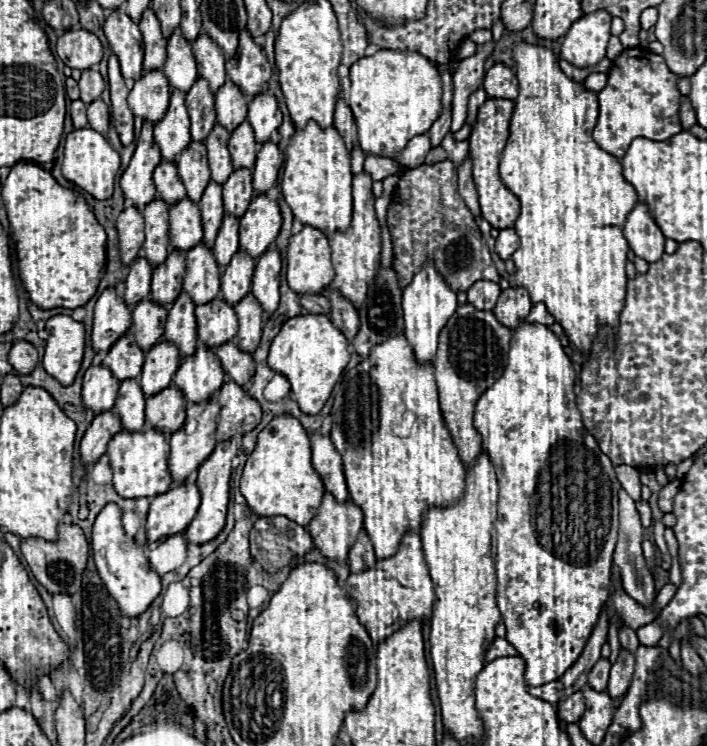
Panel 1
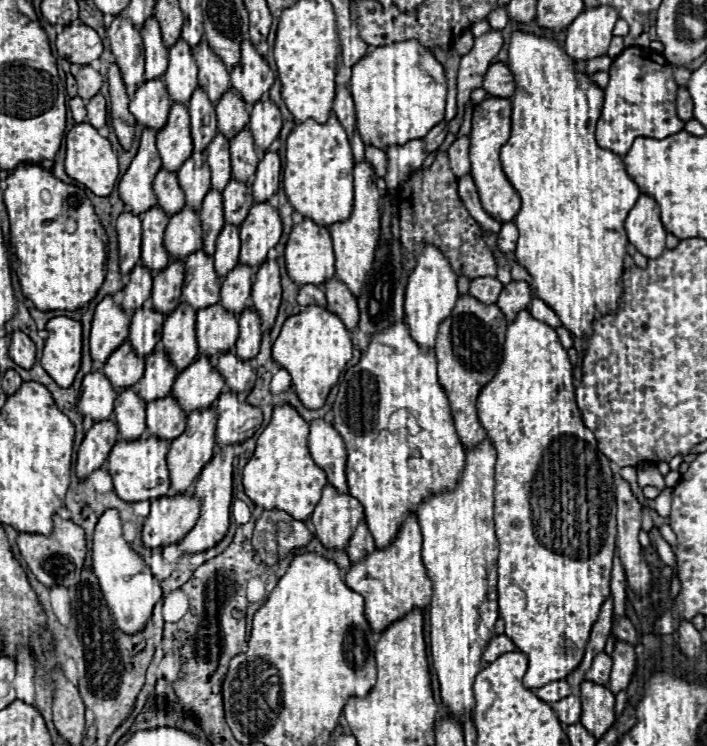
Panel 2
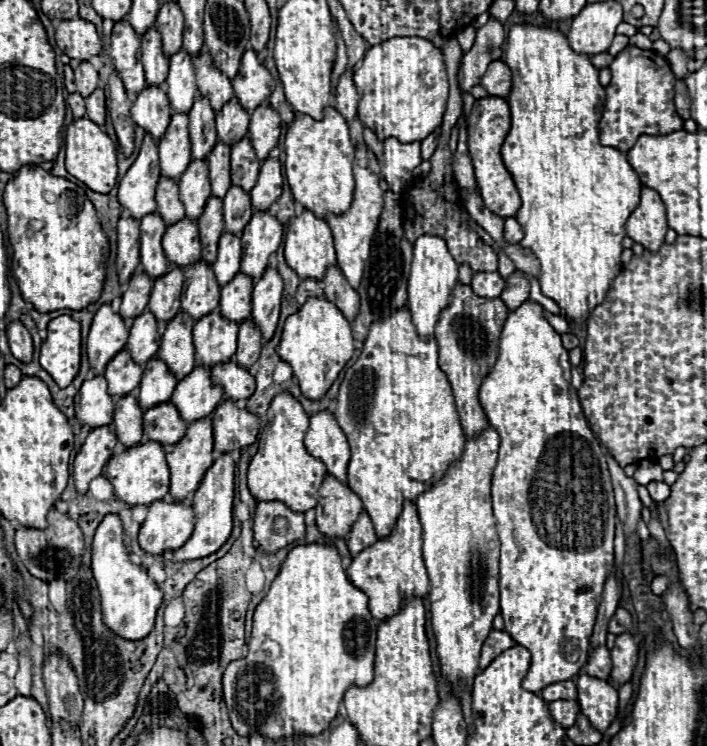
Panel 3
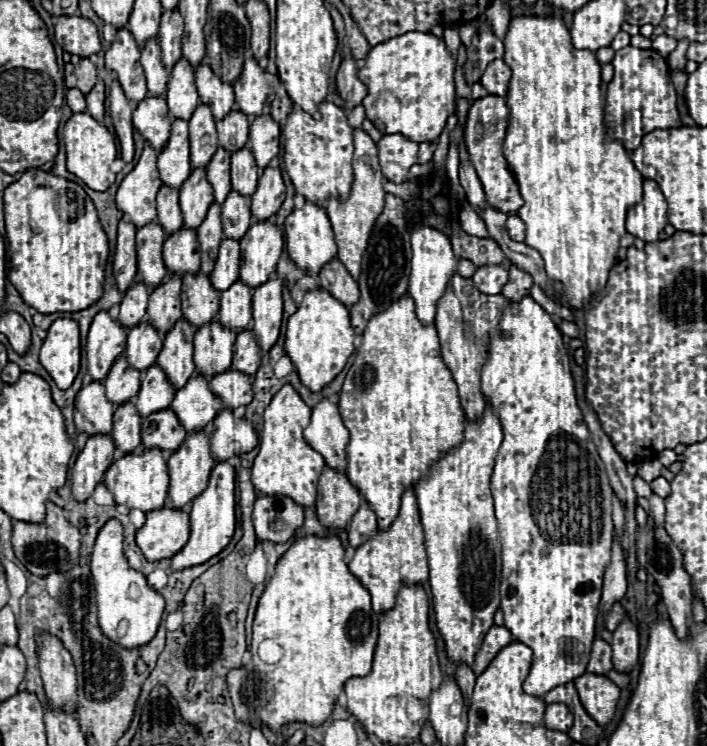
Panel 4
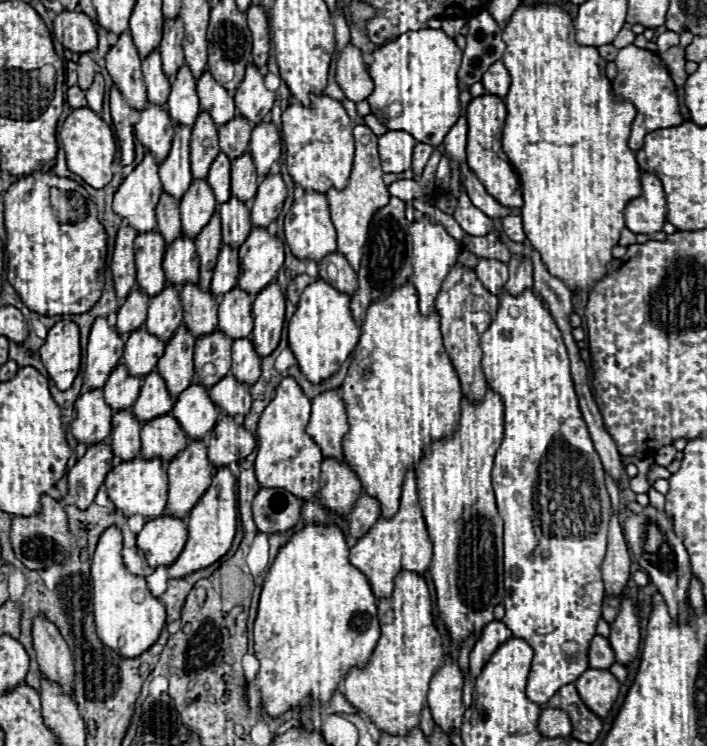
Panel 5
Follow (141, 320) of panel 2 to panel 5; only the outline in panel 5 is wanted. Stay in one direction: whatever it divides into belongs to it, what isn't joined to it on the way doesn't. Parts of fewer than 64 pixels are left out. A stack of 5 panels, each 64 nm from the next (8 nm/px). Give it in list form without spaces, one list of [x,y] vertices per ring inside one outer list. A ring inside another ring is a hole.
[[[142,326],[140,330],[128,336],[122,364],[128,368],[132,376],[146,376],[156,368],[158,358],[162,358],[162,354],[164,344],[158,338],[150,336]]]

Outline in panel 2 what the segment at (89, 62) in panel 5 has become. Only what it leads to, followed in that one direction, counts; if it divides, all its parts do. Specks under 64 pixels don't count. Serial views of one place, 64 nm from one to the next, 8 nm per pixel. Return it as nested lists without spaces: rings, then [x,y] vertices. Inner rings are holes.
[[[82,66],[80,72],[76,74],[76,84],[78,84],[80,98],[90,100],[94,94],[98,94],[98,90],[102,86],[102,78],[92,66]]]

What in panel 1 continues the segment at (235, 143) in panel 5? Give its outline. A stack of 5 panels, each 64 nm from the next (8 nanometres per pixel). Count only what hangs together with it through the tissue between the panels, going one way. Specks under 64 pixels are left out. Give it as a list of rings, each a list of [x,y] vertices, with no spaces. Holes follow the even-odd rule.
[[[230,80],[216,92],[216,118],[228,132],[234,132],[248,114],[248,98]]]

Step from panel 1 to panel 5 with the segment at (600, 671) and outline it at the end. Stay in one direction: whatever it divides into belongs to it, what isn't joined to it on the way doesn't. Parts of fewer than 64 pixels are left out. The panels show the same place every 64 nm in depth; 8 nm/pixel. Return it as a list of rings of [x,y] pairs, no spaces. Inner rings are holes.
[[[596,634],[590,642],[590,668],[598,668],[598,670],[608,670],[614,664],[614,650],[608,642],[608,638]]]

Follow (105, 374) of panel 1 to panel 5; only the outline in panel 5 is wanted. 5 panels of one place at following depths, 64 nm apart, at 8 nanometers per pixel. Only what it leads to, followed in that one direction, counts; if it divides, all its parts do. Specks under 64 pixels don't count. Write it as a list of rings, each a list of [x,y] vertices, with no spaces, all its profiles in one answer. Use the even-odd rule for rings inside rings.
[[[92,390],[76,400],[76,418],[72,422],[72,434],[86,446],[102,442],[110,434],[112,410],[102,398],[102,390]]]

